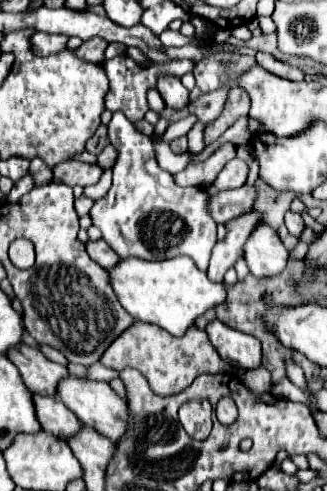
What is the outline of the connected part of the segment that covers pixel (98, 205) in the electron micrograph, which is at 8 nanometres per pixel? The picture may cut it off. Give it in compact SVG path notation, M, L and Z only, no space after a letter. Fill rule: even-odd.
M116 112L112 116L112 122L108 124L108 136L110 136L110 144L118 150L118 160L112 168L114 182L112 182L110 192L104 198L96 200L90 210L90 218L92 218L94 226L100 228L102 238L108 242L108 246L120 258L136 256L142 260L168 260L168 258L176 258L176 256L190 256L194 260L194 264L206 272L210 252L216 244L216 222L210 216L208 192L200 186L192 186L192 188L178 186L174 182L174 174L166 172L158 166L156 152L154 152L150 138L140 134L132 126L132 122L124 116L124 112Z

